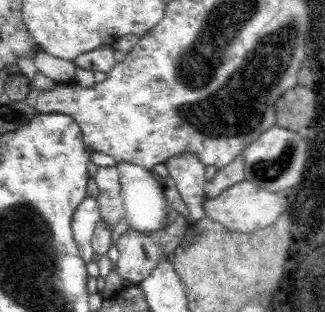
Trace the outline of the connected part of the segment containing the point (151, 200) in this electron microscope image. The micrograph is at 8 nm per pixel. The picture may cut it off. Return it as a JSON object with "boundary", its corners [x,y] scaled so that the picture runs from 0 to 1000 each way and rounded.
{"boundary":[[[400,519],[363,526],[360,545],[369,564],[372,628],[382,647],[385,702],[397,731],[409,731],[437,750],[462,750],[462,744],[486,744],[505,737],[514,724],[520,679],[517,657],[505,628],[505,593],[492,590],[462,548],[446,545]]]}

